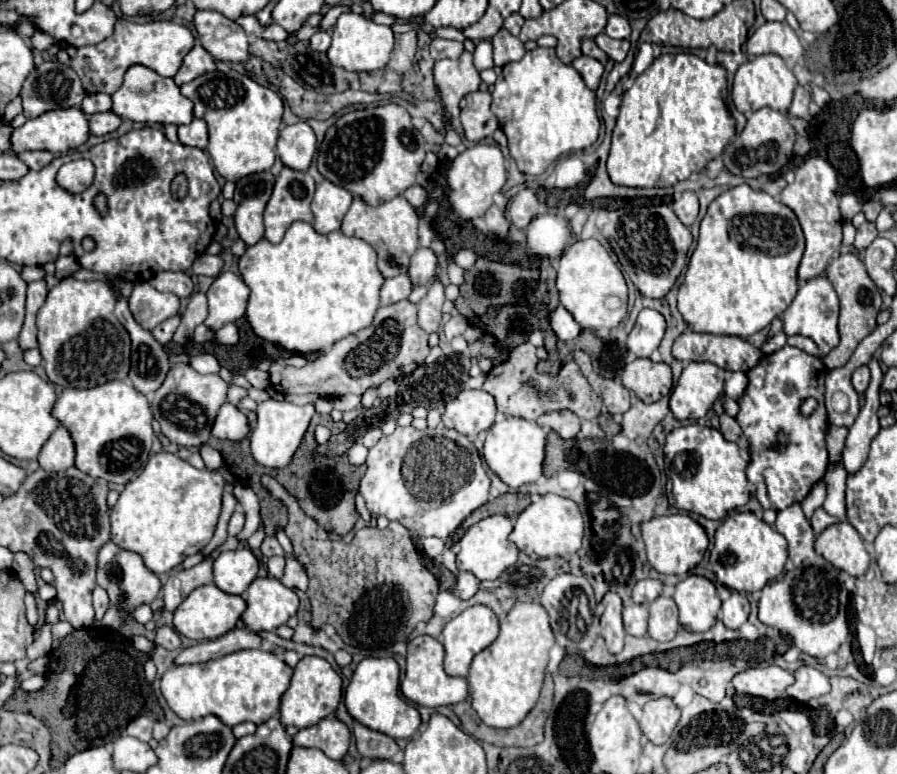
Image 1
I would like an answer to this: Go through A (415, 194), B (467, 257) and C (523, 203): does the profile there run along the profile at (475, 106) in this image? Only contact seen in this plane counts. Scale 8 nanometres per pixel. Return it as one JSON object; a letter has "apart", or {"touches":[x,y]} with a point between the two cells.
{"A":"apart","B":"apart","C":"apart"}

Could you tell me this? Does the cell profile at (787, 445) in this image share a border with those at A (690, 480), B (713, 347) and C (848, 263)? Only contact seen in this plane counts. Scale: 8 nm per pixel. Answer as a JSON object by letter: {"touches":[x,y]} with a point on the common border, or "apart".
{"A":{"touches":[746,476]},"B":{"touches":[755,365]},"C":{"touches":[824,364]}}

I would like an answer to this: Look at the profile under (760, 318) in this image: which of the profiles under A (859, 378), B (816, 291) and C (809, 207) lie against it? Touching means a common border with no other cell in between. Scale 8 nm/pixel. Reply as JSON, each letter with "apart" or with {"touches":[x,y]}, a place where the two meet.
{"A":"apart","B":{"touches":[791,301]},"C":{"touches":[802,233]}}

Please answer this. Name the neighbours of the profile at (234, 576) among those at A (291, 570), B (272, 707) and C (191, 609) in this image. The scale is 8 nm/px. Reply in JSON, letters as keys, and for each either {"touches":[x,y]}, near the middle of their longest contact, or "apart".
{"A":"apart","B":"apart","C":{"touches":[225,591]}}

